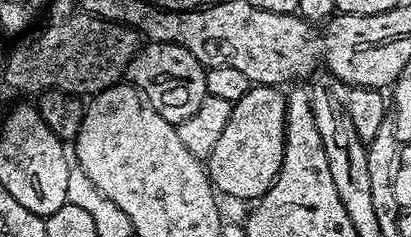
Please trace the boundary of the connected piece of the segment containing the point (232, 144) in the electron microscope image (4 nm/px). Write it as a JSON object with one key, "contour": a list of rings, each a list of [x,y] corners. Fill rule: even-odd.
{"contour":[[[254,85],[242,101],[232,104],[230,122],[214,153],[206,161],[208,178],[221,196],[260,199],[272,188],[282,169],[288,133],[288,101],[276,85]],[[281,91],[281,92],[280,92]]]}

